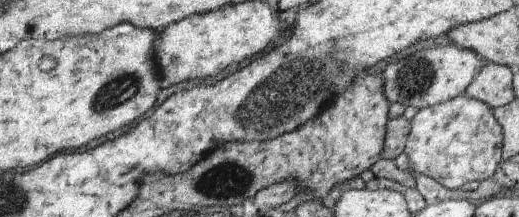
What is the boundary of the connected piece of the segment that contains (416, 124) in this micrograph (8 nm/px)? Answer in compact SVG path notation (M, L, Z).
M464 93L453 96L451 99L439 102L438 104L422 107L410 120L410 128L405 145L404 154L414 172L429 176L438 182L440 186L448 188L459 188L465 182L471 180L484 180L496 170L501 158L501 142L503 134L501 126L493 117L492 110L483 102L468 98Z

